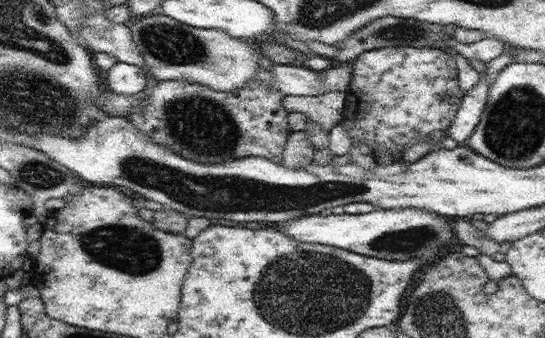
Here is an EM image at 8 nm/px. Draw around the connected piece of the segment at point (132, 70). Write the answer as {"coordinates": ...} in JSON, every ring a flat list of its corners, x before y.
{"coordinates":[[116,63,106,71,106,83,108,89,120,95,136,95,144,89,146,85,148,71,136,65,126,65,126,63]]}

